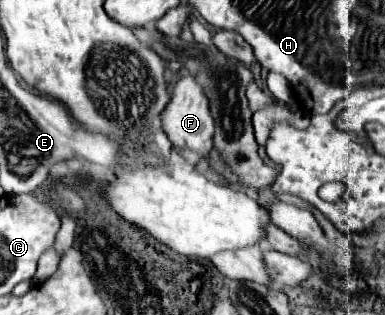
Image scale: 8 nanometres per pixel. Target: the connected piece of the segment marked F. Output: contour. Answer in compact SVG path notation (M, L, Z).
M190 74L182 76L174 84L172 98L162 110L162 130L166 132L166 136L174 146L188 146L208 156L212 148L212 136L214 136L214 118L210 112L210 100L206 100L206 94L202 92L202 86L194 80L194 76Z

